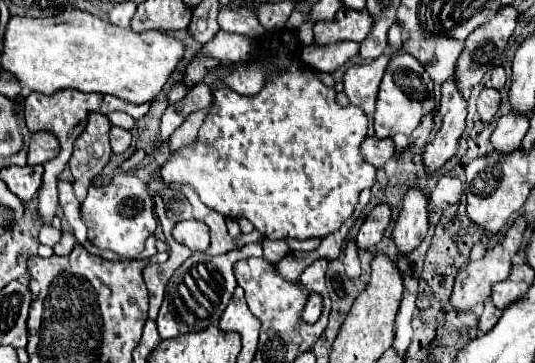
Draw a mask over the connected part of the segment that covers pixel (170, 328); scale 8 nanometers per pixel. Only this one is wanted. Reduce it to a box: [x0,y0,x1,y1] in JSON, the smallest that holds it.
[158,244,262,338]

